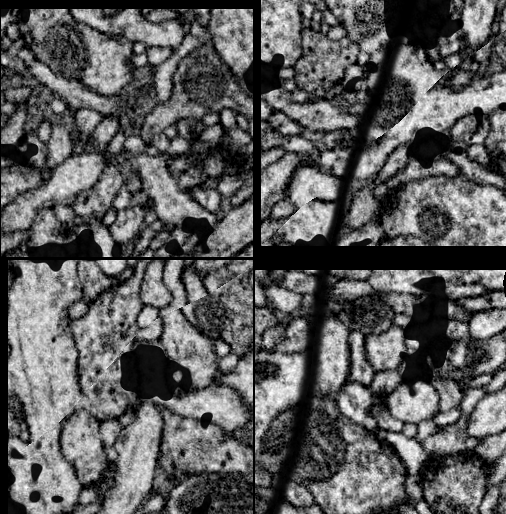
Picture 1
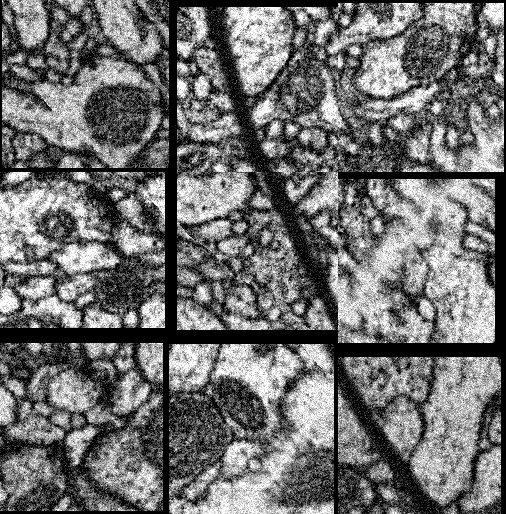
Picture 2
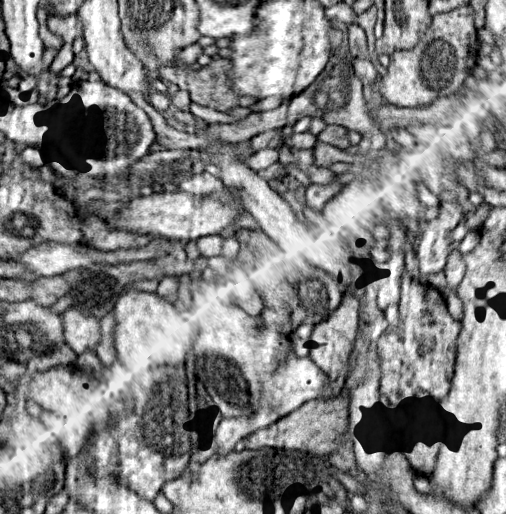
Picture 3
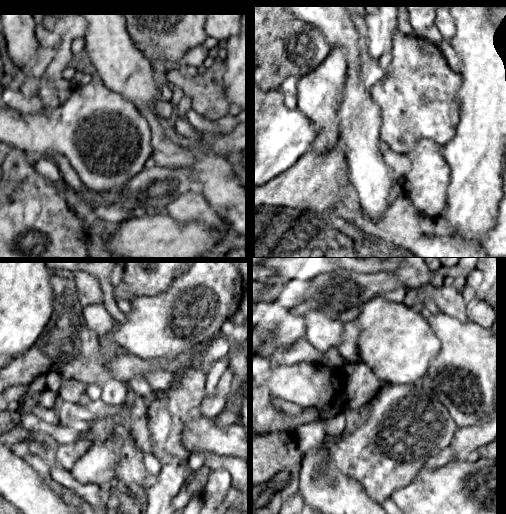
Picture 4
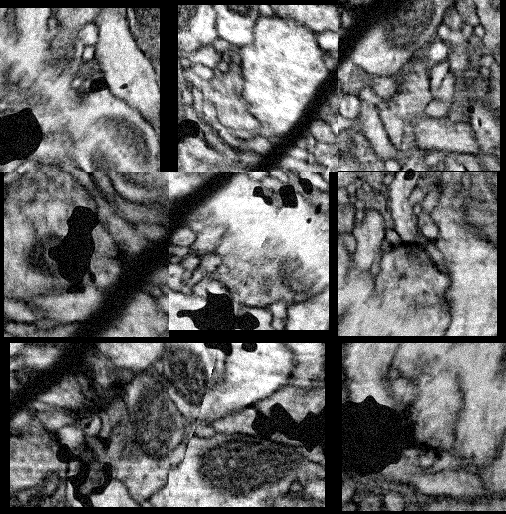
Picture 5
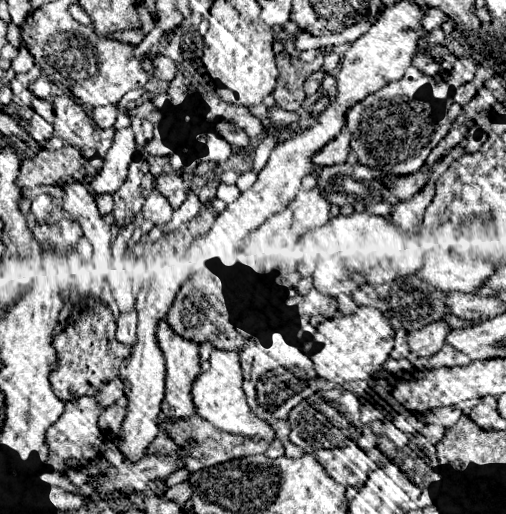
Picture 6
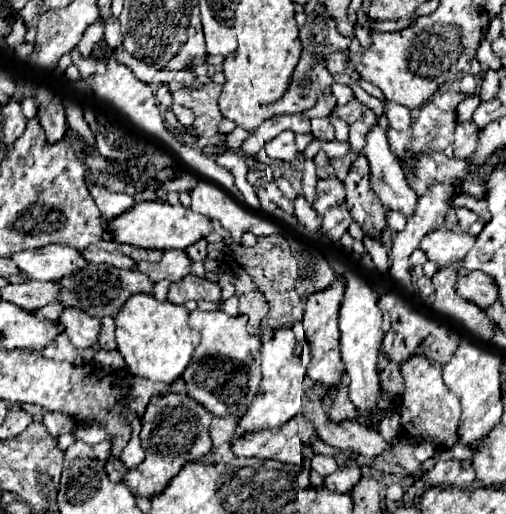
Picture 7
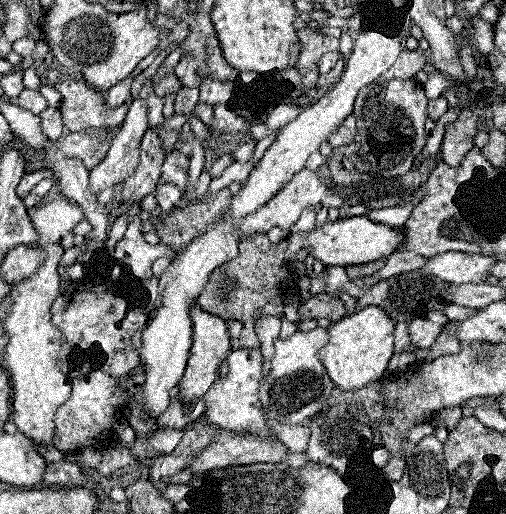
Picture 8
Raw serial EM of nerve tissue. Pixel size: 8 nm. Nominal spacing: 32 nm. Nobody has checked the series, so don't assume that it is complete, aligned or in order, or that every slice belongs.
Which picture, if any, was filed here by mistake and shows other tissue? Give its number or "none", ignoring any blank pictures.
none

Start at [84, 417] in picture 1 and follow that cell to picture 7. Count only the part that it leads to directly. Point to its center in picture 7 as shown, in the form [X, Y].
[428, 411]

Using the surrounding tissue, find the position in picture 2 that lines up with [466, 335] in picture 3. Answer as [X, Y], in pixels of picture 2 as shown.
[439, 334]

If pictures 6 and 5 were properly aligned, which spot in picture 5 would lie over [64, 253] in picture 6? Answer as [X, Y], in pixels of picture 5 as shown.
[436, 200]

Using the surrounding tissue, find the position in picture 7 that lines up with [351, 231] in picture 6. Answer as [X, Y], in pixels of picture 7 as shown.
[168, 214]

